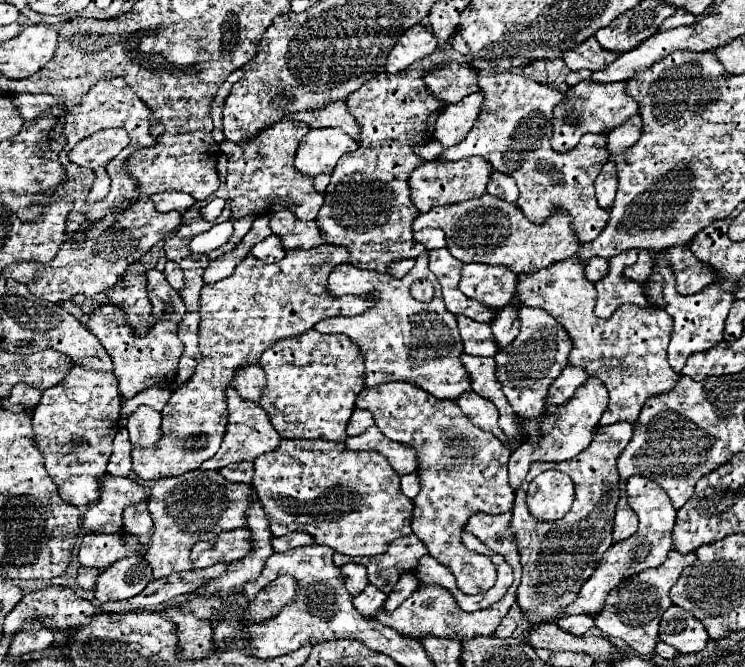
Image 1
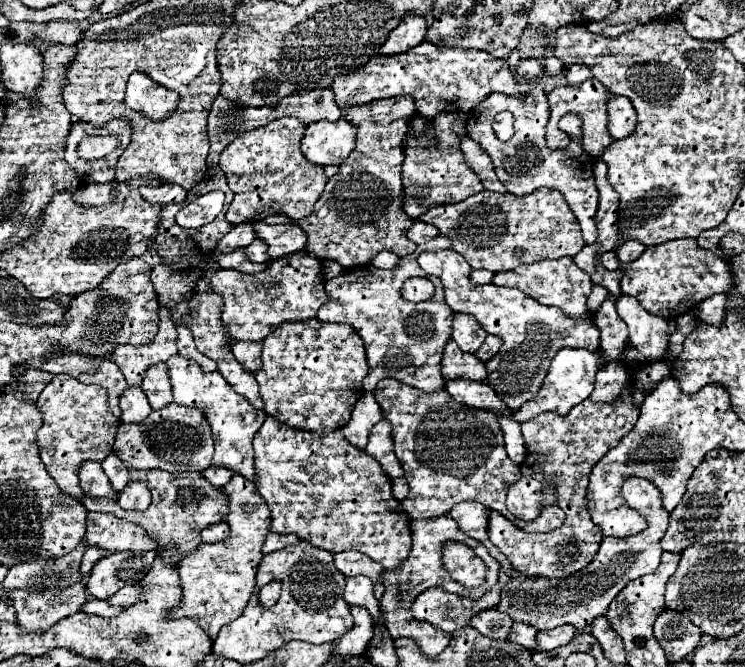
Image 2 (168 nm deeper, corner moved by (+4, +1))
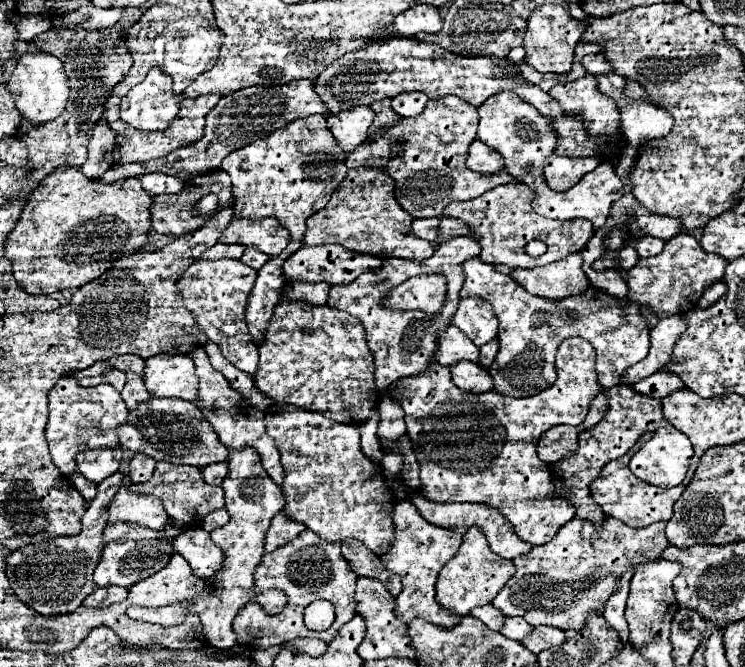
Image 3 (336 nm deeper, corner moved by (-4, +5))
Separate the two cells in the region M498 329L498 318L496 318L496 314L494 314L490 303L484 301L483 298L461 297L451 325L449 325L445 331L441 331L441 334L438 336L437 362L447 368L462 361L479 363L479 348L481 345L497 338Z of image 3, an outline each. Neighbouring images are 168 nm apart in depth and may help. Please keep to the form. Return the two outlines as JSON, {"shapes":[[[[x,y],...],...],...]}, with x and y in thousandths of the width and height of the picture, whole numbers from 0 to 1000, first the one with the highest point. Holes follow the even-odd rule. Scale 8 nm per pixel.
{"shapes":[[[[619,445],[605,486],[615,490],[642,522],[667,507],[670,493],[662,462],[648,447]]],[[[608,486],[588,504],[587,543],[604,552],[620,541],[644,543],[644,525]]]]}

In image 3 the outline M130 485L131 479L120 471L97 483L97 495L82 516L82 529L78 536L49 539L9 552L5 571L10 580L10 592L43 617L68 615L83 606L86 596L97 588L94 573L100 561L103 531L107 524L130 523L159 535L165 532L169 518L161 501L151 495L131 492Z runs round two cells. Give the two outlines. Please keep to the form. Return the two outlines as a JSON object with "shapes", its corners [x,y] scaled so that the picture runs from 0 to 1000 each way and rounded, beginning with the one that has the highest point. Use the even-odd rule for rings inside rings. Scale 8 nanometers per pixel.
{"shapes":[[[[157,706],[130,724],[130,742],[119,753],[110,774],[110,793],[105,804],[66,808],[11,829],[7,856],[13,870],[13,888],[20,895],[58,925],[91,922],[111,909],[115,894],[130,882],[126,859],[136,835],[138,796],[145,783],[145,756],[164,730],[169,715],[169,711]]],[[[170,714],[161,735],[148,750],[144,760],[144,786],[183,786],[217,802],[227,777],[217,762],[216,751],[203,742],[184,742],[176,738],[174,727],[176,718]]]]}

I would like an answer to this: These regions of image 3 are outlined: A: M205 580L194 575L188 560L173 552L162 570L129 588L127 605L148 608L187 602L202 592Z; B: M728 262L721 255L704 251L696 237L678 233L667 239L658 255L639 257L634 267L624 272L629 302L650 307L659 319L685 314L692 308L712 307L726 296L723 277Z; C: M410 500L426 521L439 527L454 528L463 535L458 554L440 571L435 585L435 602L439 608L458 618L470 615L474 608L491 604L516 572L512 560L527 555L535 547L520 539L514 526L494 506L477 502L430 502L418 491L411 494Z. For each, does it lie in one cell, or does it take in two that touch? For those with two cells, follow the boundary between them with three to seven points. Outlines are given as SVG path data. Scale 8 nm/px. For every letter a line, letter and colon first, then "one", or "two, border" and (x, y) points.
A: one
B: two, border (722, 281), (714, 282), (697, 299), (697, 307)
C: two, border (463, 535), (475, 523), (485, 534), (488, 545), (503, 558), (511, 560)

